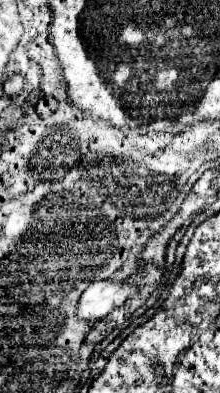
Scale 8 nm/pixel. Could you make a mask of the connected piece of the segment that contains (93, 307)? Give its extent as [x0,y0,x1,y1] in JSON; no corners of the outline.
[77,280,137,320]

